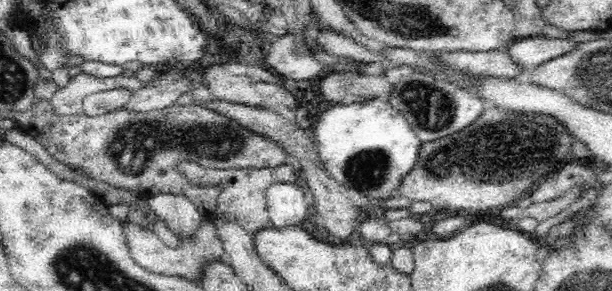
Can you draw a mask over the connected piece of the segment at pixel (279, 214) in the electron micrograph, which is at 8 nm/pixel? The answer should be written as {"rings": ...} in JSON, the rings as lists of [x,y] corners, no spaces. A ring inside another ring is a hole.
{"rings":[[[272,184],[266,190],[266,204],[272,228],[296,228],[308,218],[306,190],[292,184]]]}

